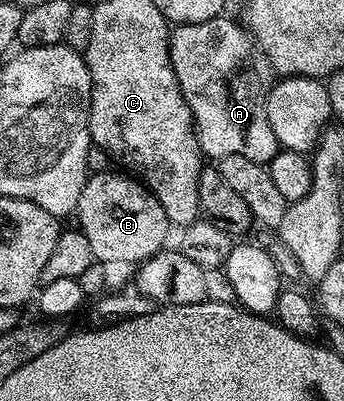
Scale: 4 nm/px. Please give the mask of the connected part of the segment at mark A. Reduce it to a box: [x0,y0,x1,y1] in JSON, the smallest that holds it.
[170,18,280,165]

